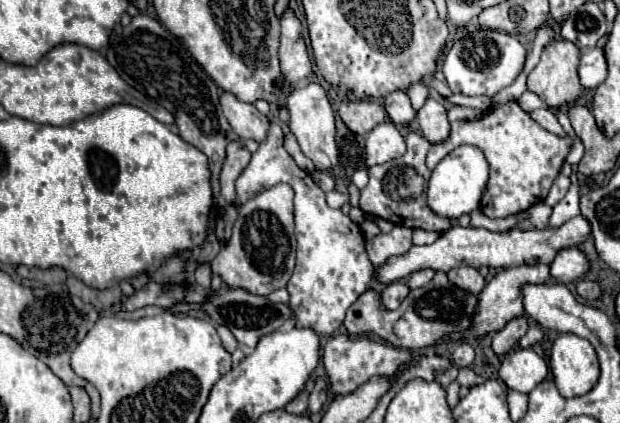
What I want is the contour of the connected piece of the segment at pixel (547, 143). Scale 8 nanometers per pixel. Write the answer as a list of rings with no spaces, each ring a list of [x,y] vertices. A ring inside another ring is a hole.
[[[516,100],[492,106],[476,120],[452,122],[452,134],[448,142],[430,148],[426,158],[428,168],[434,170],[438,162],[460,144],[480,148],[490,164],[490,180],[480,206],[482,214],[488,218],[514,216],[528,210],[536,202],[542,202],[548,196],[570,150],[570,138],[558,138],[544,130],[536,120],[530,118],[530,114],[518,106]]]

